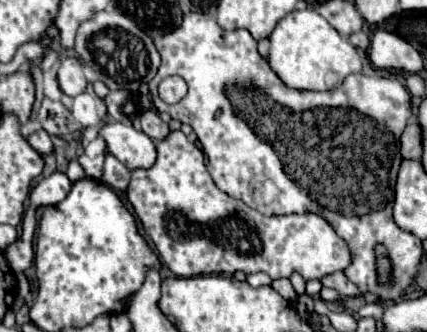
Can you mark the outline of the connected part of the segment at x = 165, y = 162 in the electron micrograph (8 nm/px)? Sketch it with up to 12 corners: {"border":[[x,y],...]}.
{"border":[[181,130],[127,198],[179,278],[299,272],[351,250],[319,214],[263,216]]}

